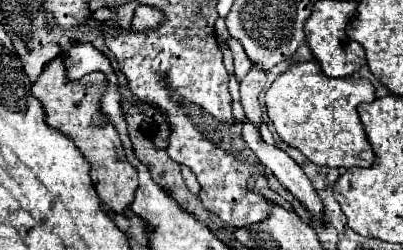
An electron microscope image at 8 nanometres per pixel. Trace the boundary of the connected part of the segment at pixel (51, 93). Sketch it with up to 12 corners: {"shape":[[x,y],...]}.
{"shape":[[63,54],[31,86],[47,124],[91,164],[101,202],[123,212],[137,190],[99,102],[101,72],[67,82]]}

